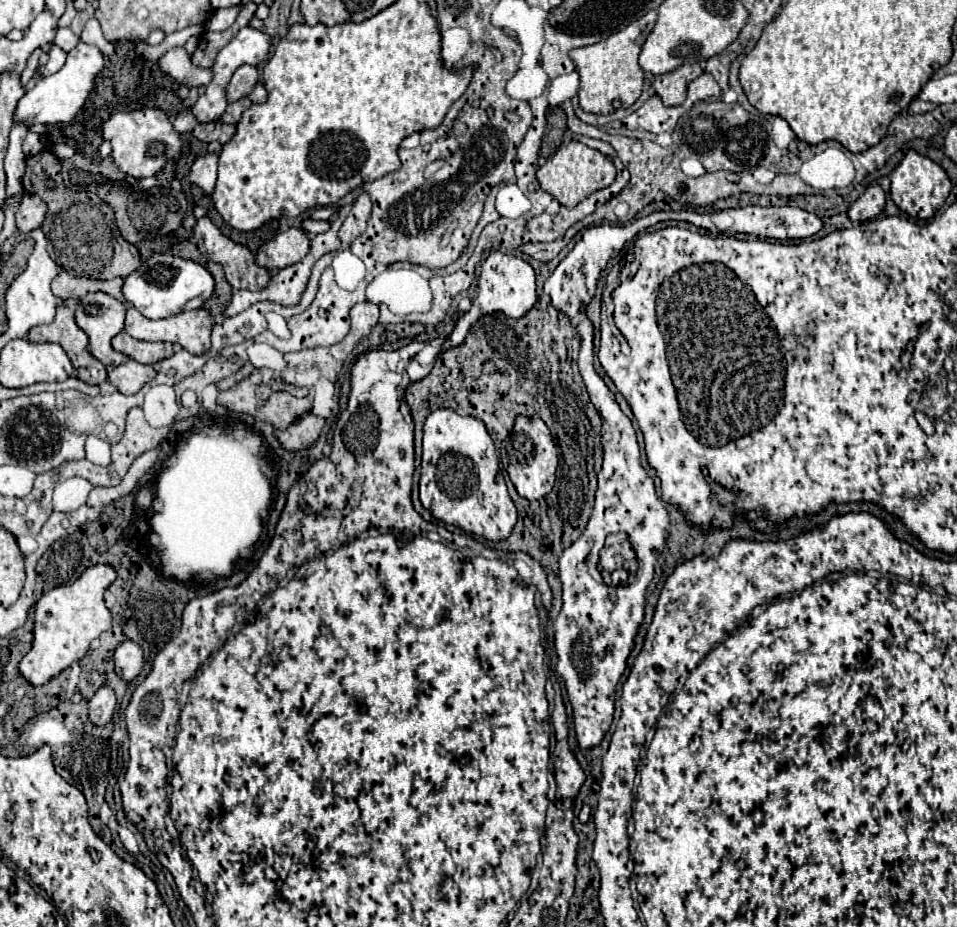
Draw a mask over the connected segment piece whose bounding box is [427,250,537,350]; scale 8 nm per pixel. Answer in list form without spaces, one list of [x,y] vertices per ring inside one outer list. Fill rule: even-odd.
[[[495,250],[495,252],[491,252],[485,258],[485,262],[481,266],[481,274],[479,274],[479,296],[475,298],[471,310],[465,312],[463,316],[459,316],[459,320],[457,320],[451,336],[447,336],[445,339],[434,339],[427,343],[441,350],[447,349],[444,347],[457,346],[457,344],[461,344],[465,340],[465,336],[469,332],[469,326],[479,316],[499,310],[499,312],[505,312],[511,318],[521,318],[521,316],[525,316],[533,308],[535,302],[537,302],[537,292],[535,292],[535,272],[533,272],[533,268],[525,260],[521,260],[517,256],[503,254],[503,252],[497,252]]]

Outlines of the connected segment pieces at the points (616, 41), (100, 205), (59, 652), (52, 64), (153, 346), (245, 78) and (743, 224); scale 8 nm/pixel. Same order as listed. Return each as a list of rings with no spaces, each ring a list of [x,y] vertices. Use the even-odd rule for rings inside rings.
[[[651,10],[643,18],[631,22],[627,28],[615,32],[603,42],[575,48],[569,52],[569,58],[575,62],[575,68],[581,76],[579,106],[585,112],[593,114],[613,114],[619,108],[629,108],[643,92],[643,70],[637,64],[643,42],[655,26],[657,12]]]
[[[43,150],[27,158],[27,170],[23,176],[23,188],[29,194],[37,194],[47,202],[47,214],[43,220],[43,234],[49,240],[49,254],[69,274],[111,280],[117,276],[127,276],[139,268],[141,258],[133,244],[125,242],[115,226],[113,210],[93,192],[73,192],[63,186],[61,180],[61,162],[49,152]],[[53,180],[55,188],[49,188],[45,182]]]
[[[95,564],[87,568],[73,584],[57,586],[39,598],[35,604],[33,646],[19,662],[19,670],[27,682],[35,686],[47,684],[73,662],[79,662],[89,650],[91,642],[111,628],[111,612],[105,606],[103,594],[115,582],[115,578],[117,572],[111,564]]]
[[[53,44],[53,48],[49,50],[49,62],[45,66],[45,74],[55,74],[63,64],[65,64],[65,52]]]
[[[127,332],[117,334],[111,340],[113,348],[121,354],[125,354],[127,358],[139,362],[139,364],[155,364],[161,360],[170,358],[174,354],[173,344],[169,342],[141,342],[131,338]]]
[[[245,64],[245,66],[237,68],[237,72],[233,74],[229,88],[227,88],[227,100],[235,102],[235,100],[247,96],[255,82],[257,82],[257,68],[255,66]]]
[[[791,206],[735,208],[733,220],[735,220],[735,232],[755,234],[759,238],[775,238],[775,240],[811,238],[823,228],[823,222],[817,214]]]

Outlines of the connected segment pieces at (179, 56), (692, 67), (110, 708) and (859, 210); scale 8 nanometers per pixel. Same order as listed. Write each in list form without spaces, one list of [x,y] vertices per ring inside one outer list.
[[[185,48],[167,50],[157,60],[157,64],[165,74],[175,78],[183,86],[195,88],[195,86],[207,86],[211,82],[211,70],[201,70],[199,66],[195,66]]]
[[[697,62],[695,64],[683,64],[683,66],[663,74],[663,76],[655,76],[653,90],[661,96],[661,100],[667,106],[675,106],[675,104],[681,104],[685,100],[687,84],[701,74],[703,74],[703,70]]]
[[[109,684],[101,686],[95,696],[89,700],[89,718],[93,724],[97,726],[105,726],[107,722],[111,722],[113,712],[115,712],[115,692]]]
[[[875,182],[865,188],[865,192],[859,196],[859,200],[849,208],[847,216],[849,220],[869,220],[875,218],[885,206],[885,192],[883,188]]]

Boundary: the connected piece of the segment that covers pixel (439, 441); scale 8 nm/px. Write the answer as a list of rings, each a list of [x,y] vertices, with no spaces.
[[[449,408],[435,410],[425,420],[419,494],[423,508],[437,520],[491,542],[505,540],[517,522],[517,510],[501,476],[499,456],[485,424],[473,416],[459,416]]]

